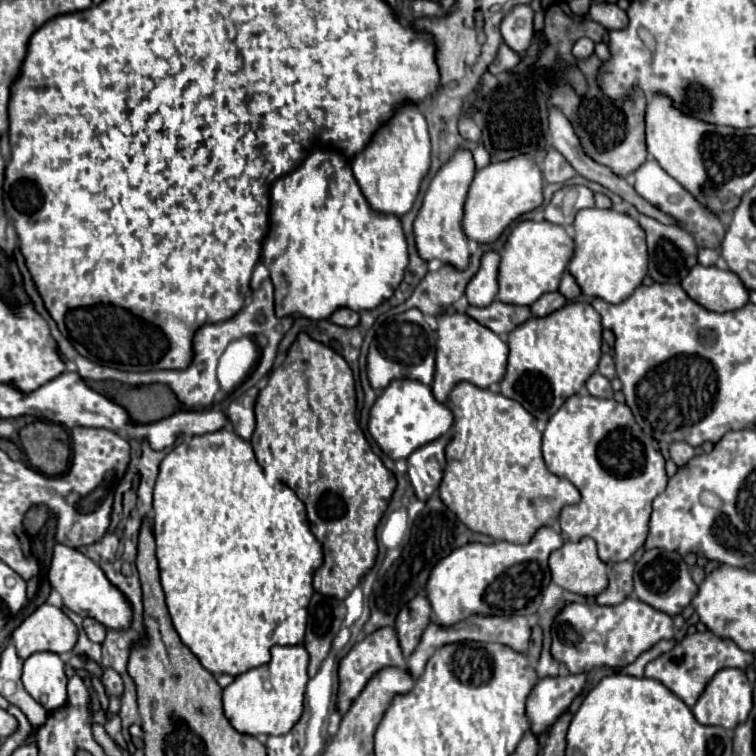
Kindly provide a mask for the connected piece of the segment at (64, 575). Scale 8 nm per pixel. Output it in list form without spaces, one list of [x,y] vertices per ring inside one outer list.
[[[64,544],[54,546],[52,564],[48,570],[48,580],[52,588],[56,588],[64,600],[64,606],[72,612],[80,614],[82,618],[94,618],[102,626],[112,630],[128,630],[132,626],[132,606],[126,602],[126,596],[106,578],[102,568],[94,564],[90,558],[86,558],[82,552],[68,548]]]

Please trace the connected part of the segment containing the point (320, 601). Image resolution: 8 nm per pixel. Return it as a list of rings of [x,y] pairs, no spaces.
[[[318,592],[312,596],[312,602],[308,606],[308,630],[304,638],[304,648],[310,654],[310,666],[308,666],[310,678],[316,676],[324,658],[328,656],[332,640],[336,638],[344,616],[346,616],[346,606],[342,600]]]

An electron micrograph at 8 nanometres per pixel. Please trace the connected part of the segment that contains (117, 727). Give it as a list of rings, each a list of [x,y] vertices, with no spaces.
[[[113,715],[104,725],[106,732],[119,745],[119,747],[127,751],[127,743],[121,734],[121,719],[119,715]]]

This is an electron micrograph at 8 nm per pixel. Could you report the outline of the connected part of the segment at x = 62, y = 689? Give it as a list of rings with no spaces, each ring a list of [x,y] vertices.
[[[36,652],[24,660],[22,684],[26,692],[48,712],[66,706],[68,678],[64,668],[64,660],[54,652]]]

